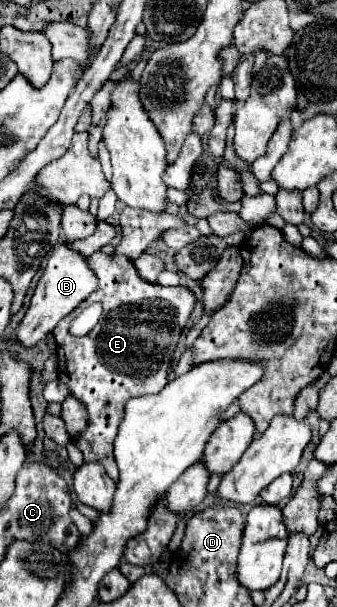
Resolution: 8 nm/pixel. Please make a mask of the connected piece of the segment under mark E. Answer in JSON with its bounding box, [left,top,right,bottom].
[52,251,196,483]

